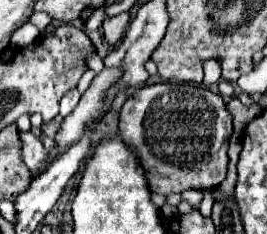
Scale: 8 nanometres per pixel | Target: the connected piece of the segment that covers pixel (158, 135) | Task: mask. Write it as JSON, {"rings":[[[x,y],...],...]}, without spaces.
{"rings":[[[154,84],[154,86],[144,86],[140,90],[136,90],[128,100],[126,104],[122,106],[122,112],[120,112],[120,136],[126,140],[126,144],[134,146],[134,150],[138,152],[140,160],[142,160],[142,166],[146,168],[146,174],[150,176],[150,190],[156,192],[156,194],[162,194],[162,196],[168,196],[168,194],[180,194],[184,190],[208,190],[208,188],[216,188],[222,184],[222,180],[226,178],[226,170],[228,170],[228,140],[232,136],[232,116],[222,100],[220,94],[214,94],[206,88],[198,88],[198,86],[192,86],[192,84]]]}

